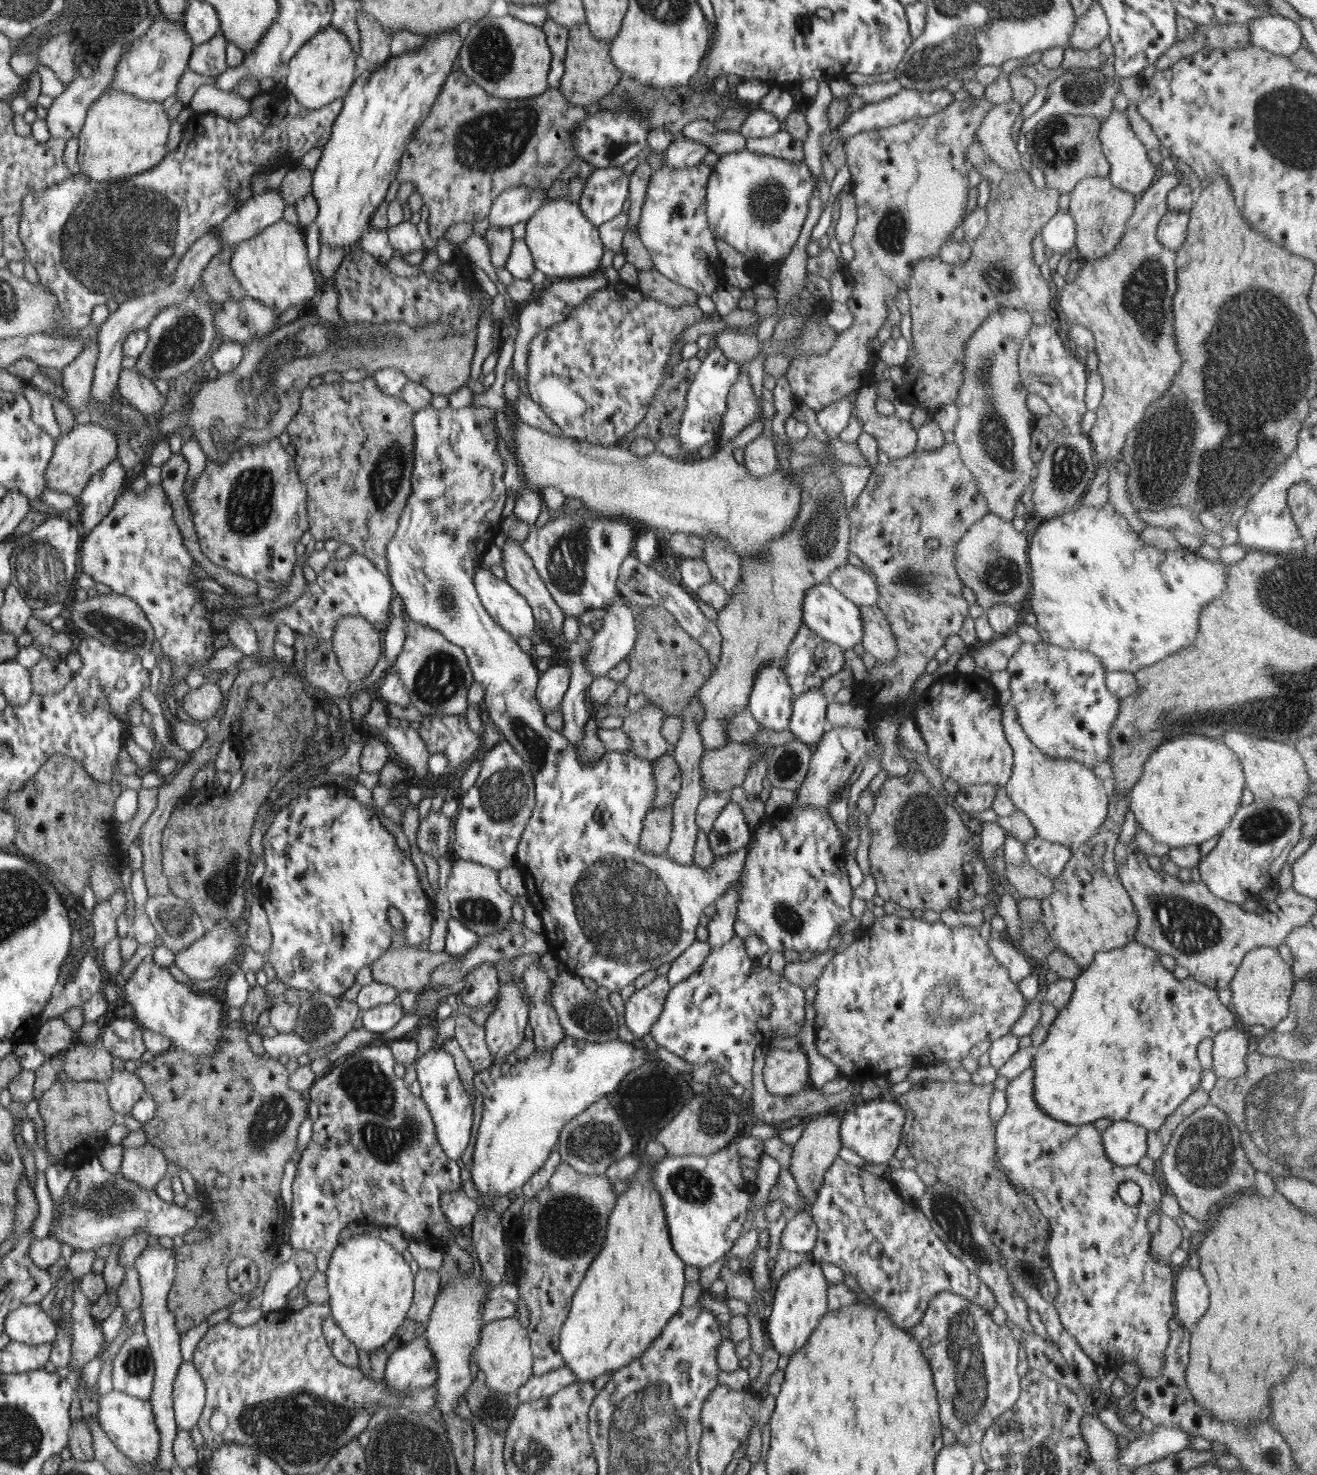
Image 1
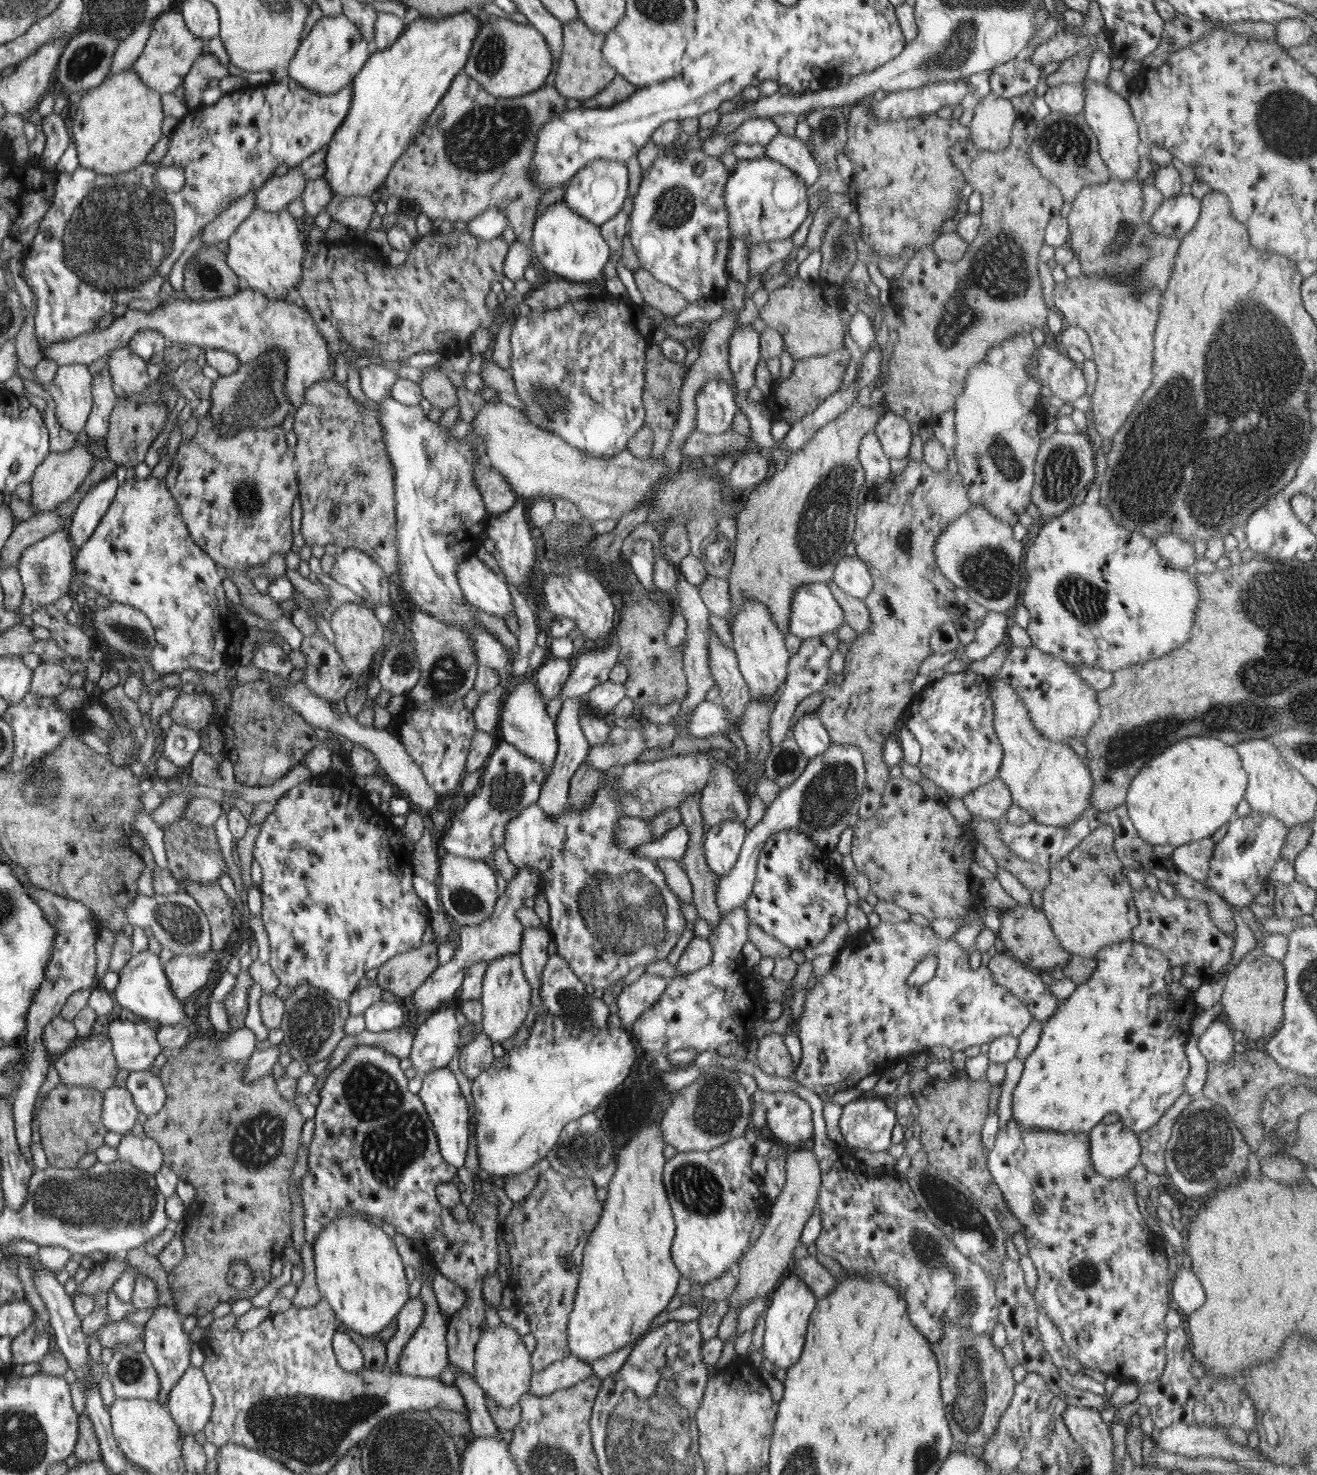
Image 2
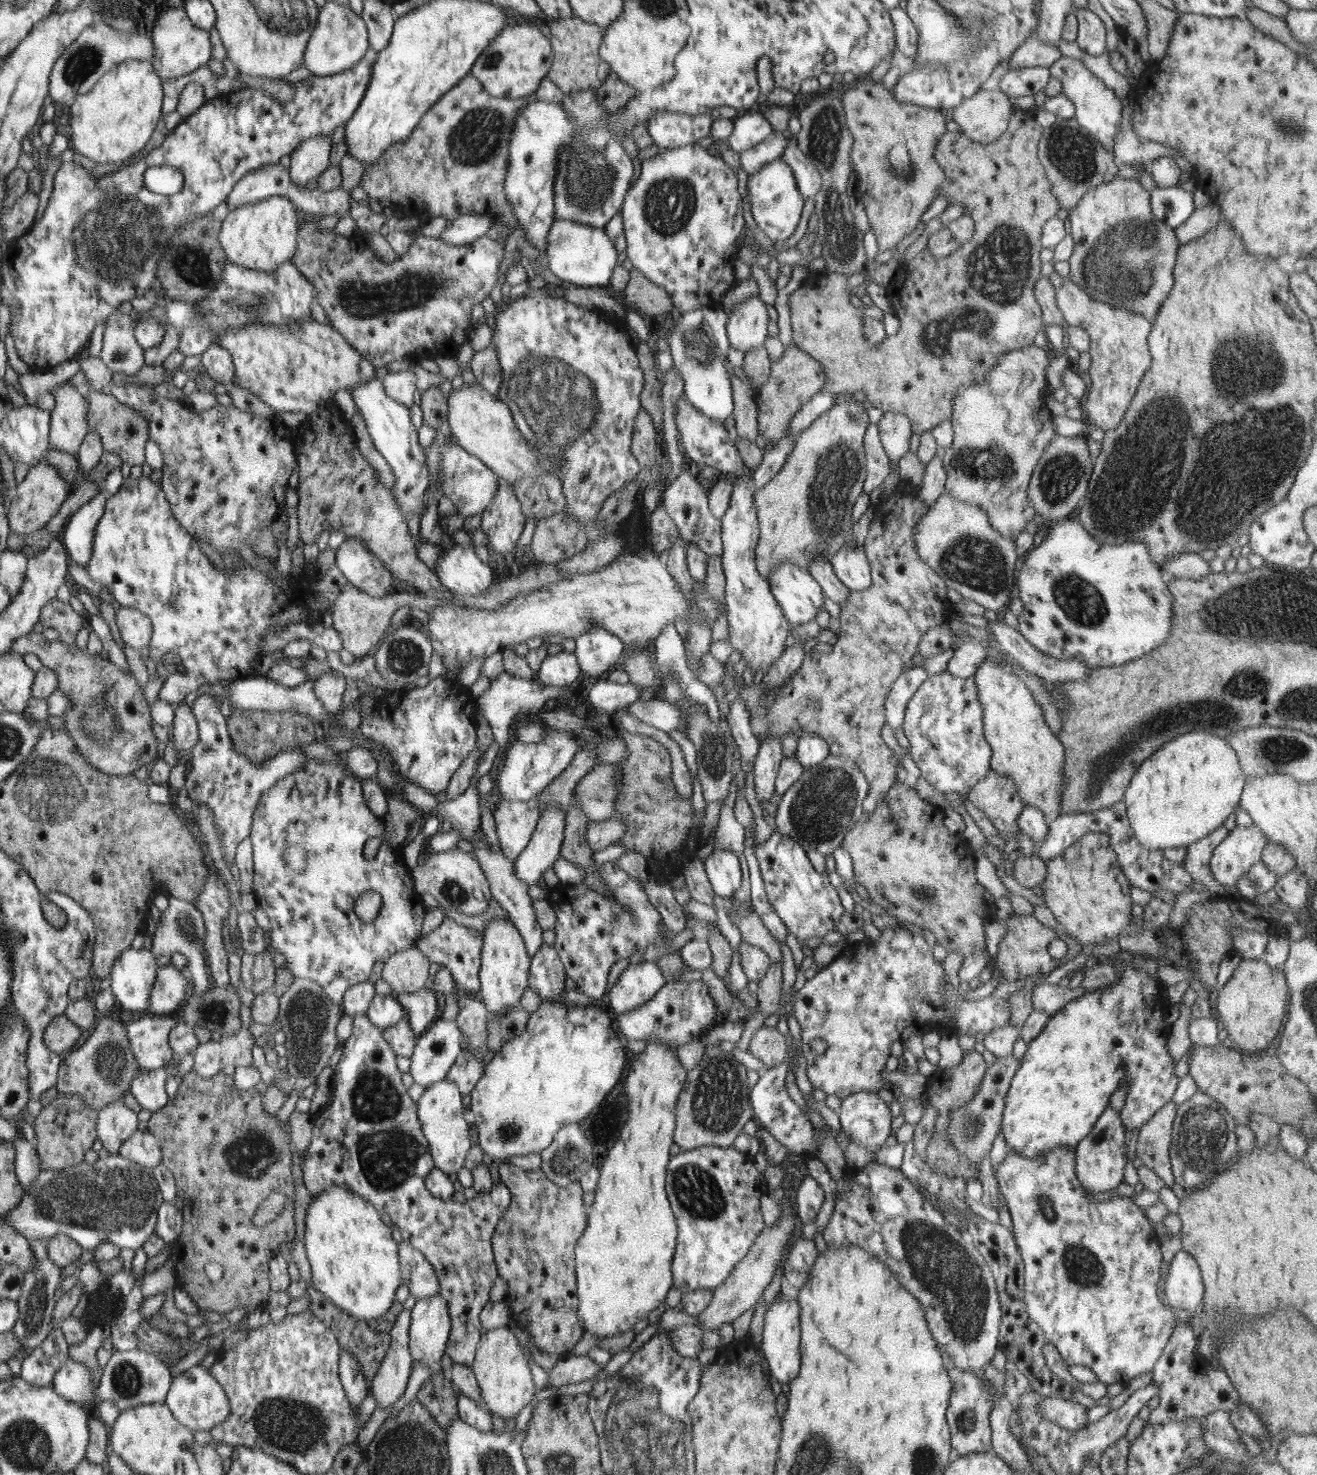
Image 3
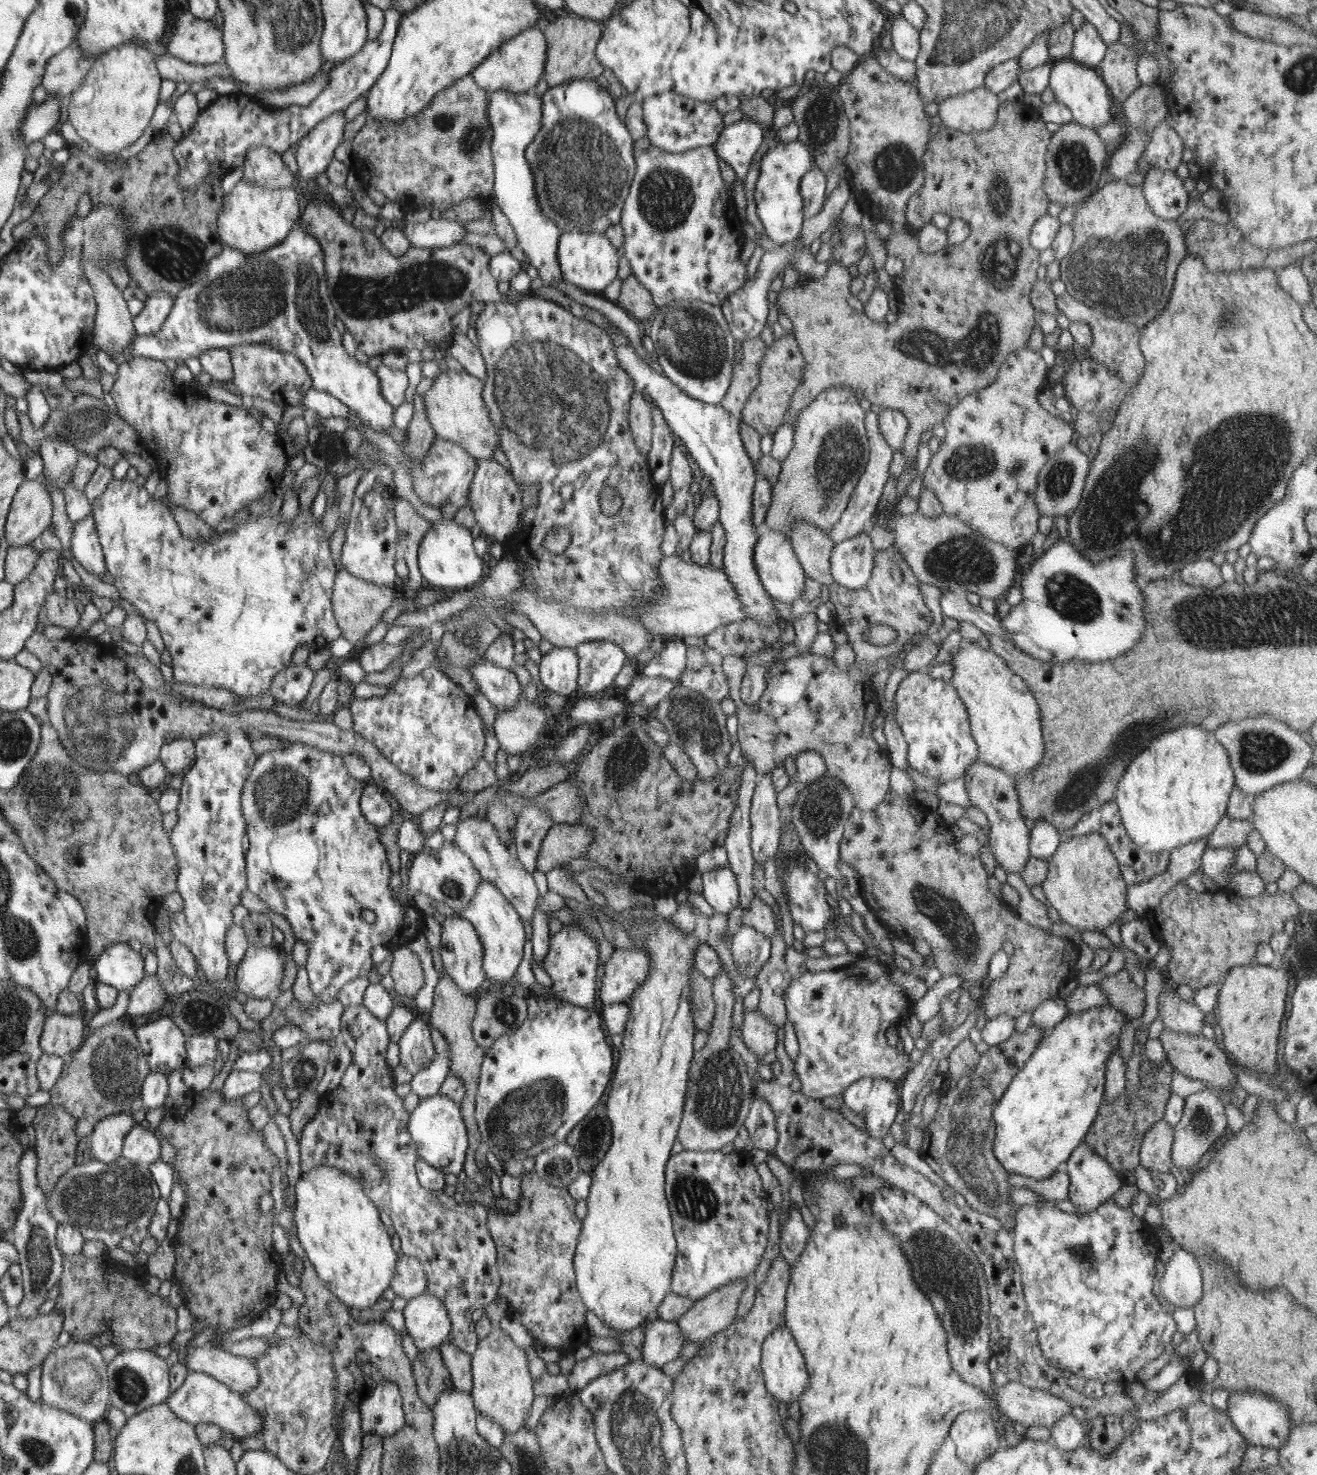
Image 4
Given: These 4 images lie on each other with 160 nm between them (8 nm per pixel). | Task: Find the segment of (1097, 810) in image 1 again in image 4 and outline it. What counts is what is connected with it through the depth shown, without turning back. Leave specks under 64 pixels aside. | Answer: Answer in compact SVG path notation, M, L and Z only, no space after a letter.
M964 641L959 646L958 653L948 662L953 667L951 681L960 695L961 701L966 705L970 732L978 747L979 760L988 766L999 768L1015 778L1029 774L1033 768L1039 765L1045 754L1045 740L1040 728L1040 709L1033 692L1029 689L1028 683L1012 669L1000 656L991 649L984 650L978 647L975 642Z

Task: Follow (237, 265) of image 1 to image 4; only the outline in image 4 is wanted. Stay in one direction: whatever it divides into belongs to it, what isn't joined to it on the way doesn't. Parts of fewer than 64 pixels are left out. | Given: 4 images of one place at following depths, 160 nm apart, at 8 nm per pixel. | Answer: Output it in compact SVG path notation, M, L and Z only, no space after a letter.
M242 178L230 193L223 195L217 214L222 244L236 248L244 255L258 255L280 245L291 234L300 216L300 201L292 188L266 189L246 183Z

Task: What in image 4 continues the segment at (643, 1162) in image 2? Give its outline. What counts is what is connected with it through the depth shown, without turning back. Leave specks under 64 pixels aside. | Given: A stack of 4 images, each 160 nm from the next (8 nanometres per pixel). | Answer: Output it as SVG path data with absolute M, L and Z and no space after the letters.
M660 915L646 920L646 924L641 921L627 932L638 945L638 950L642 947L640 937L648 936L651 952L649 979L634 991L627 1003L628 1022L623 1032L622 1047L616 1049L612 1086L606 1102L608 1120L612 1124L612 1144L595 1167L586 1199L583 1233L579 1234L574 1258L579 1294L583 1295L588 1310L601 1320L602 1325L618 1331L636 1328L656 1311L671 1288L677 1240L665 1196L665 1170L682 1122L692 1058L697 1055L692 1048L696 1028L689 1001L689 976L695 968L693 952L699 942L693 932L686 935L678 931L670 920Z

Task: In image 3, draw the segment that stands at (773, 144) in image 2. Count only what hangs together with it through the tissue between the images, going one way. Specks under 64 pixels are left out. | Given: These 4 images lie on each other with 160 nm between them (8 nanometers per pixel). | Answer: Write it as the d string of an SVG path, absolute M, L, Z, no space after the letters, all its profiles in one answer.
M791 140L779 158L792 169L797 188L805 200L814 198L822 188L822 176L816 166L812 165L807 155L798 148L796 141Z

